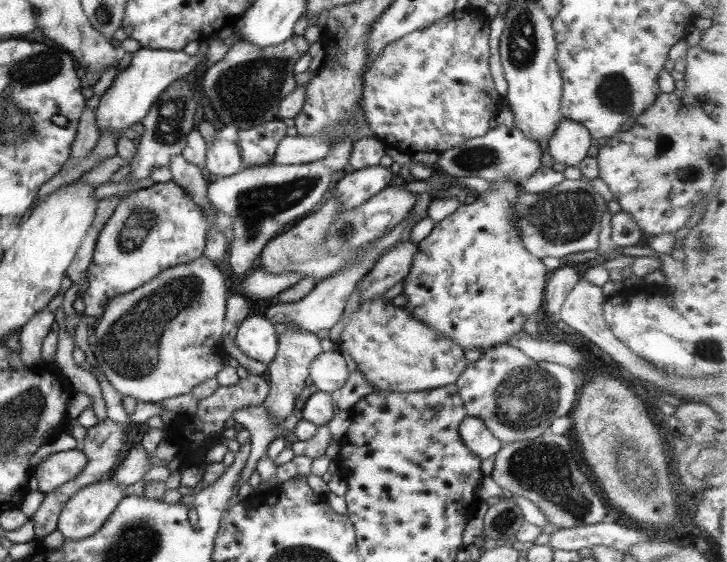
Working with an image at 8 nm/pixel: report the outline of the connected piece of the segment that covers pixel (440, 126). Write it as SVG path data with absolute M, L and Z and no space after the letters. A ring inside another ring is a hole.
M466 6L453 9L427 28L394 40L368 64L362 78L361 106L370 131L386 148L412 156L417 152L438 153L475 137L489 129L489 120L498 113L501 96L495 91L489 74L489 27L480 9Z

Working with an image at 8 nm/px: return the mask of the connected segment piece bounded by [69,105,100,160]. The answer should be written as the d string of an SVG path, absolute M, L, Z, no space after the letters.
M85 105L81 116L78 118L76 135L73 144L71 144L69 157L75 158L75 160L86 158L96 146L99 135L100 128L96 123L95 109Z

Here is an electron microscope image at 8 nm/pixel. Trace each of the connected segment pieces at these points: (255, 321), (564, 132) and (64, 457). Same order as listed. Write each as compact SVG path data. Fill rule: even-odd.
M262 314L247 315L238 324L234 341L245 356L266 365L273 360L278 334Z
M562 117L547 142L551 162L576 166L586 156L591 143L589 131L574 120Z
M75 448L49 454L33 471L38 490L43 494L55 490L77 476L85 463L85 455Z

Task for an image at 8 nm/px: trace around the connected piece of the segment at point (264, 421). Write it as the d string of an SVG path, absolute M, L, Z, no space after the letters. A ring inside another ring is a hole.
M262 405L240 408L231 413L231 418L233 418L236 427L243 427L249 434L250 453L248 454L245 466L241 469L239 480L234 486L234 495L224 506L224 512L229 506L238 501L237 489L239 485L248 480L249 475L255 469L255 463L266 450L267 445L275 439L277 434L279 435L284 432L281 424L276 424L276 422L270 420L265 407Z

